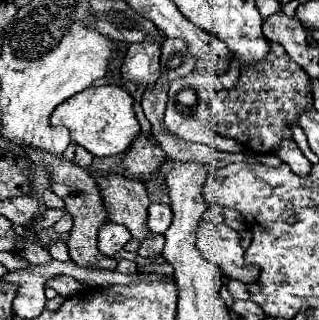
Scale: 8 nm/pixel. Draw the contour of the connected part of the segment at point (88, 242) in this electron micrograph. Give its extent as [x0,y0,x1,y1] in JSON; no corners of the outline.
[24,148,116,270]

